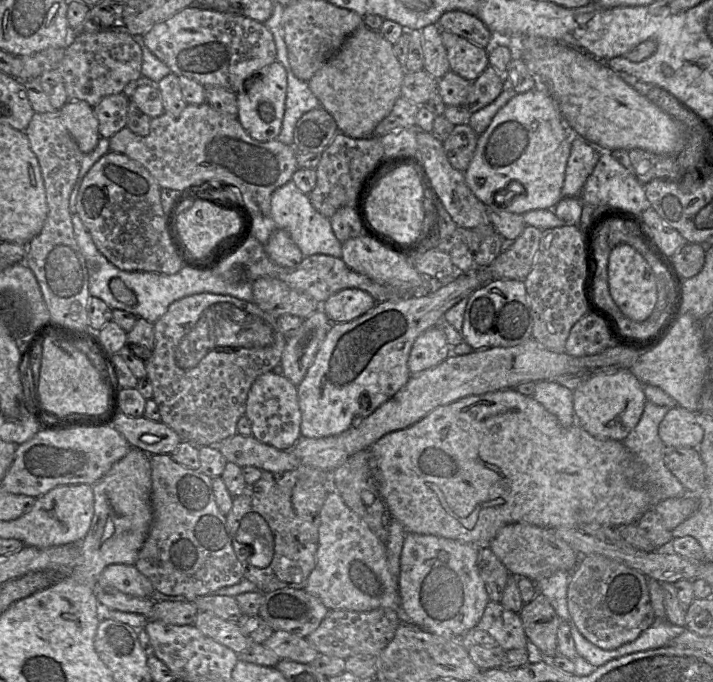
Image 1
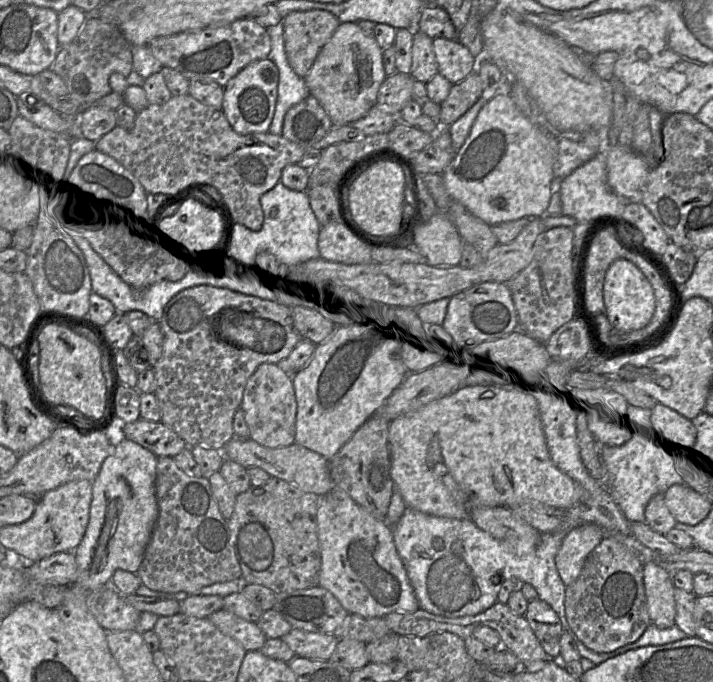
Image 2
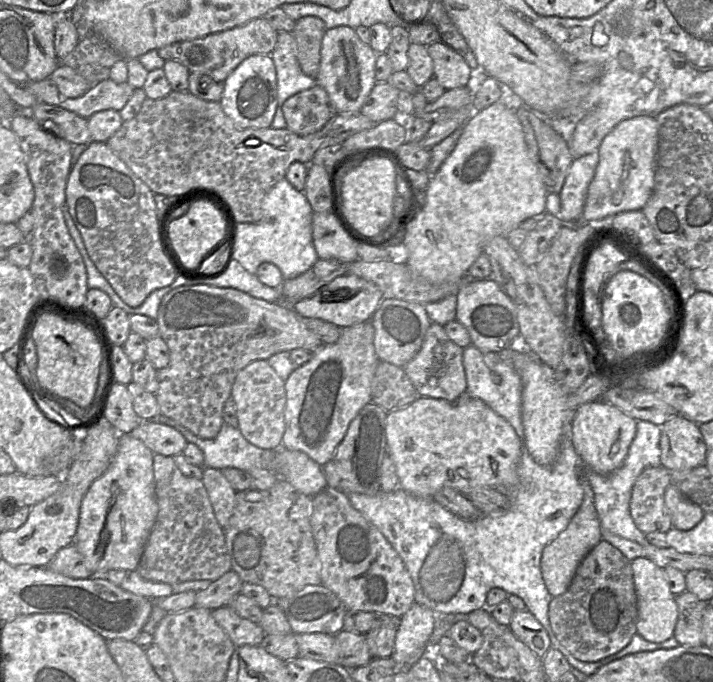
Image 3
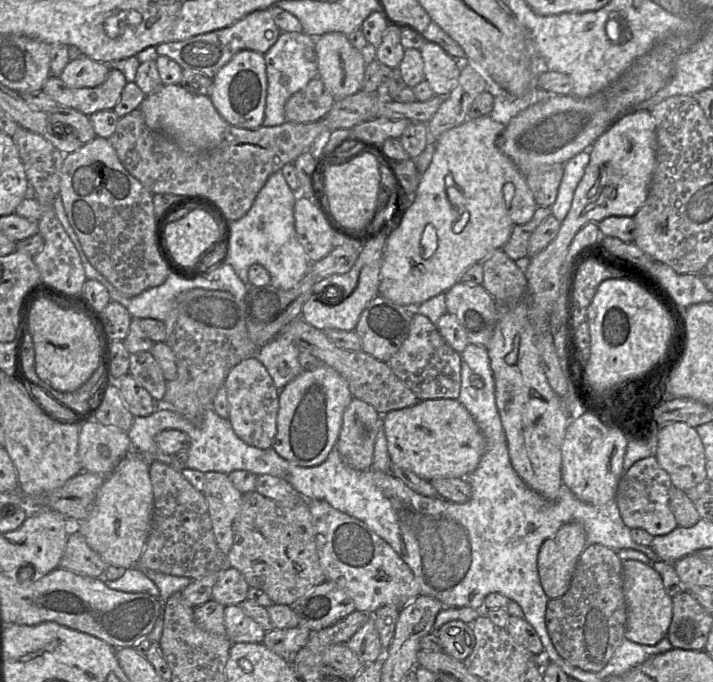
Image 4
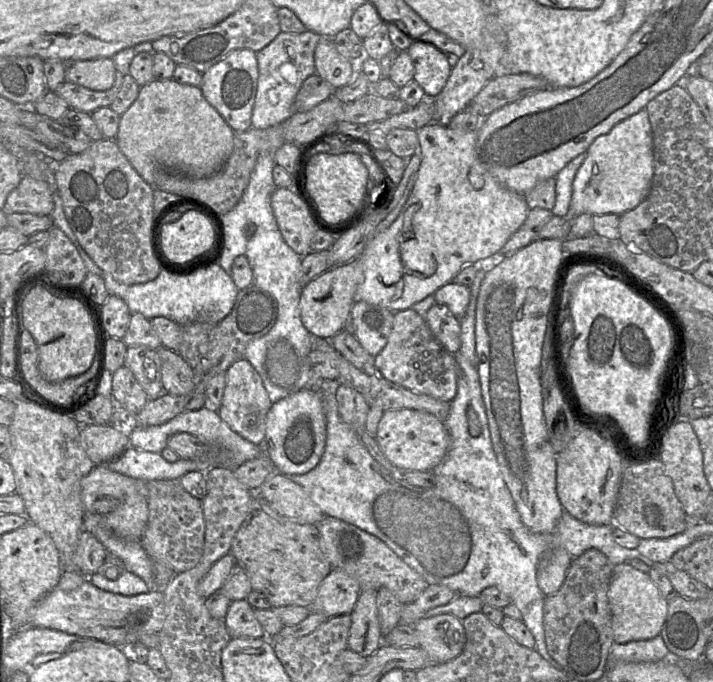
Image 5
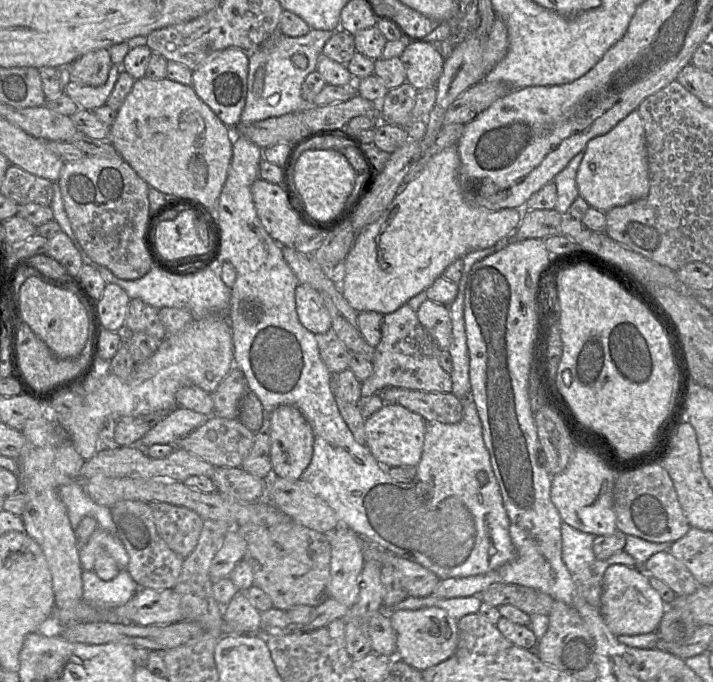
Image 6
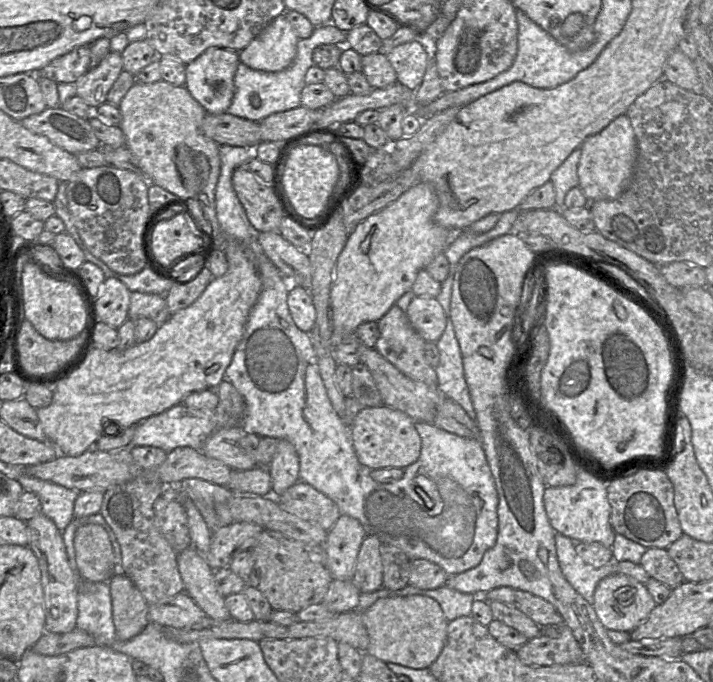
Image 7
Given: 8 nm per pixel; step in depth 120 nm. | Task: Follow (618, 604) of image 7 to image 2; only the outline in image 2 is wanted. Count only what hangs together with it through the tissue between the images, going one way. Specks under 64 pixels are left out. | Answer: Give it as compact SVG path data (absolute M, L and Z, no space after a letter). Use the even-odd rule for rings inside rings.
M655 562L643 565L647 610L651 624L666 629L675 624L674 586L671 574Z

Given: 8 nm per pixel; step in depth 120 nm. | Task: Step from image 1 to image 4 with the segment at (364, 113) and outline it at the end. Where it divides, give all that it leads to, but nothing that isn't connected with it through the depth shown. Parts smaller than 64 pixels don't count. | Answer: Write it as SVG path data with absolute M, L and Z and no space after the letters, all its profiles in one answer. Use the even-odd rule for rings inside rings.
M330 32L315 40L315 51L318 77L324 82L335 100L353 95L361 90L370 48L366 52L359 51L350 44L345 34Z

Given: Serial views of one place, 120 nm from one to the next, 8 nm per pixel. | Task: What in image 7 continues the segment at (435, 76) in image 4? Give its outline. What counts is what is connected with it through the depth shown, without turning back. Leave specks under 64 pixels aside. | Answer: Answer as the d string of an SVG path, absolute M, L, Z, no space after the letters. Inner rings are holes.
M422 39L403 43L385 51L387 59L393 66L397 82L416 91L423 81L432 51Z

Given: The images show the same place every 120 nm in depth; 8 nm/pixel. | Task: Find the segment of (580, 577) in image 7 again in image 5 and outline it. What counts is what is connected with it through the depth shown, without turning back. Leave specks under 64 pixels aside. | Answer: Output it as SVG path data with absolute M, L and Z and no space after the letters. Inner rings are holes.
M563 509L561 524L555 528L551 550L564 548L574 560L590 548L604 553L612 566L639 559L649 566L654 562L635 549L625 548L615 542L613 530L615 525L591 525L573 517ZM564 521L564 522L563 522Z

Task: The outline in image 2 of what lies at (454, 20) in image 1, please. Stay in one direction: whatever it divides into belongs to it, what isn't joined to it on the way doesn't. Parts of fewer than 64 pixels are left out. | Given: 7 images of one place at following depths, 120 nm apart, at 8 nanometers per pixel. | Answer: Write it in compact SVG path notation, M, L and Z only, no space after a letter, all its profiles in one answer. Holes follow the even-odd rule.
M426 6L420 14L414 31L421 31L432 39L457 39L456 31L449 14L440 7Z

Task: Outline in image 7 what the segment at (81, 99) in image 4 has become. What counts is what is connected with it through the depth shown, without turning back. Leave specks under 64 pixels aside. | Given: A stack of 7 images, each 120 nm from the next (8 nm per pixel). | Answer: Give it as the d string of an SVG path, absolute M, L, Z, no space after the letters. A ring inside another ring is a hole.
M110 51L94 68L88 69L76 82L76 95L95 110L107 100L107 94L123 70L120 53Z

